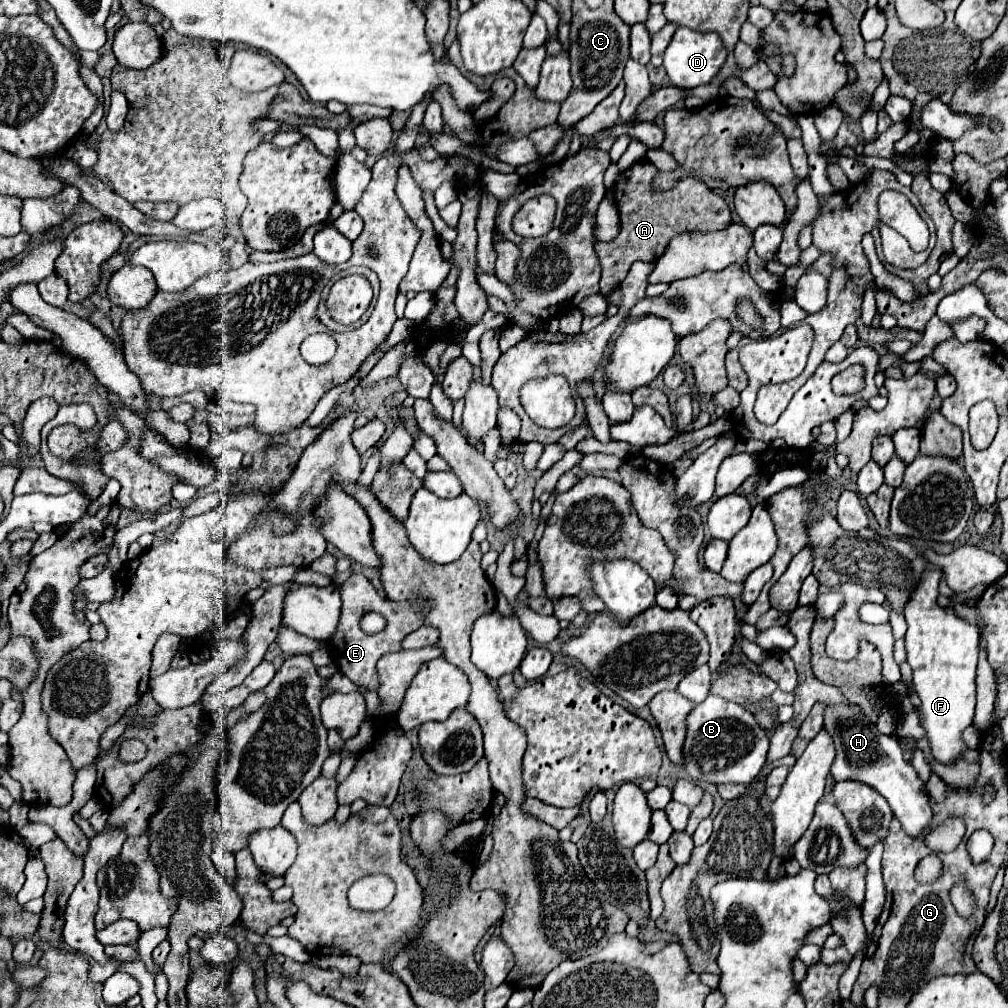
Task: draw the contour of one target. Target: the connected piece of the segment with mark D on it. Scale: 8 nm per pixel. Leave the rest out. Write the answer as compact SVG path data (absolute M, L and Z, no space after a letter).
M678 28L664 52L664 68L672 80L672 86L696 88L702 84L710 84L712 78L722 70L726 58L728 50L718 34L700 34L690 28Z

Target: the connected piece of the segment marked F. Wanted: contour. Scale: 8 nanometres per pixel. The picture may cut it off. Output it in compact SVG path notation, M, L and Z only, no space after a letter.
M928 570L920 584L916 586L910 602L904 608L908 632L906 632L906 652L908 652L908 664L912 668L912 686L920 698L920 706L916 708L920 726L926 732L932 756L940 764L952 764L956 762L962 752L968 748L962 734L968 726L972 726L974 720L974 708L976 708L976 664L978 664L978 628L956 618L954 612L946 612L938 606L938 582L940 582L940 570Z

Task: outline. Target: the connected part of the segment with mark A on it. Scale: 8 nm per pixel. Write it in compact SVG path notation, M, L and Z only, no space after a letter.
M644 160L636 162L630 170L620 174L620 178L614 184L614 198L620 212L620 234L612 242L596 242L594 250L602 266L600 276L600 294L608 296L612 290L620 286L620 282L626 278L626 272L630 270L630 264L636 260L644 262L656 262L668 242L684 232L712 232L722 230L726 226L726 212L728 204L722 196L712 192L702 180L688 176L678 182L676 188L656 194L650 190L652 176L656 174L656 168Z

